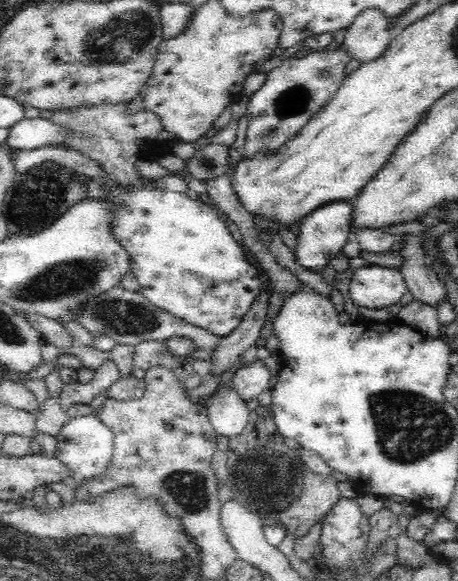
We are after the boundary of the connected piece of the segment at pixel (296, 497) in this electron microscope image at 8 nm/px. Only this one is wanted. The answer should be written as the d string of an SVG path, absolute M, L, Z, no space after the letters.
M259 405L256 410L251 410L248 415L247 425L243 428L243 431L228 437L229 447L226 451L228 455L228 485L235 502L243 505L251 513L255 513L261 520L266 518L279 520L297 539L307 536L311 527L317 521L323 520L342 497L333 477L323 477L313 473L307 465L300 461L296 450L291 451L283 443L284 437L283 439L281 437L282 435L278 432L273 421L273 414L271 414L269 406Z

